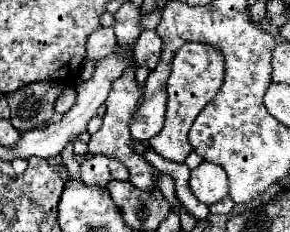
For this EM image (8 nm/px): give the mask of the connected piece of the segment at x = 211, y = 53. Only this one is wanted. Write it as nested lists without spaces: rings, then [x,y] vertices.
[[[190,42],[184,44],[174,60],[172,60],[172,74],[168,78],[168,108],[166,108],[166,124],[158,136],[149,140],[150,148],[166,159],[184,163],[188,152],[192,150],[188,142],[188,130],[198,116],[198,112],[214,100],[224,80],[224,54],[204,42]]]

